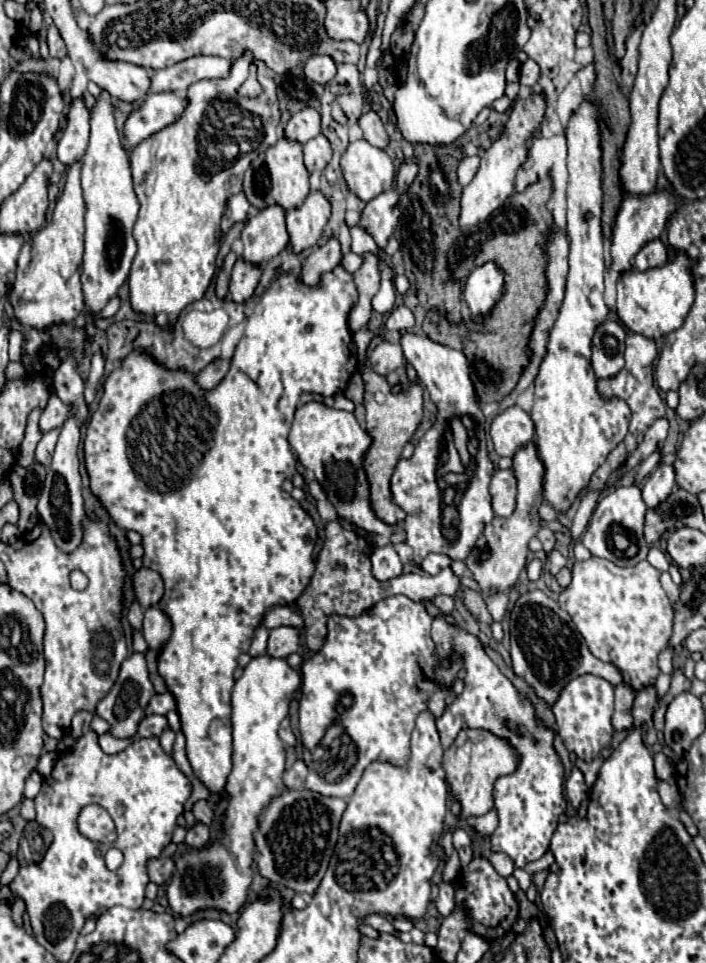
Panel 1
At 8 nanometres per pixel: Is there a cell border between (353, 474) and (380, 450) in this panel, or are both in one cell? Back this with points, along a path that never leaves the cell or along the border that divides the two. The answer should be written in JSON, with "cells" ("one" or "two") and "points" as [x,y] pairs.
{"cells":"two","points":[[363,425],[371,436],[371,446],[363,457],[362,466],[369,484],[370,493],[368,496],[370,497],[373,513],[382,521]]}

